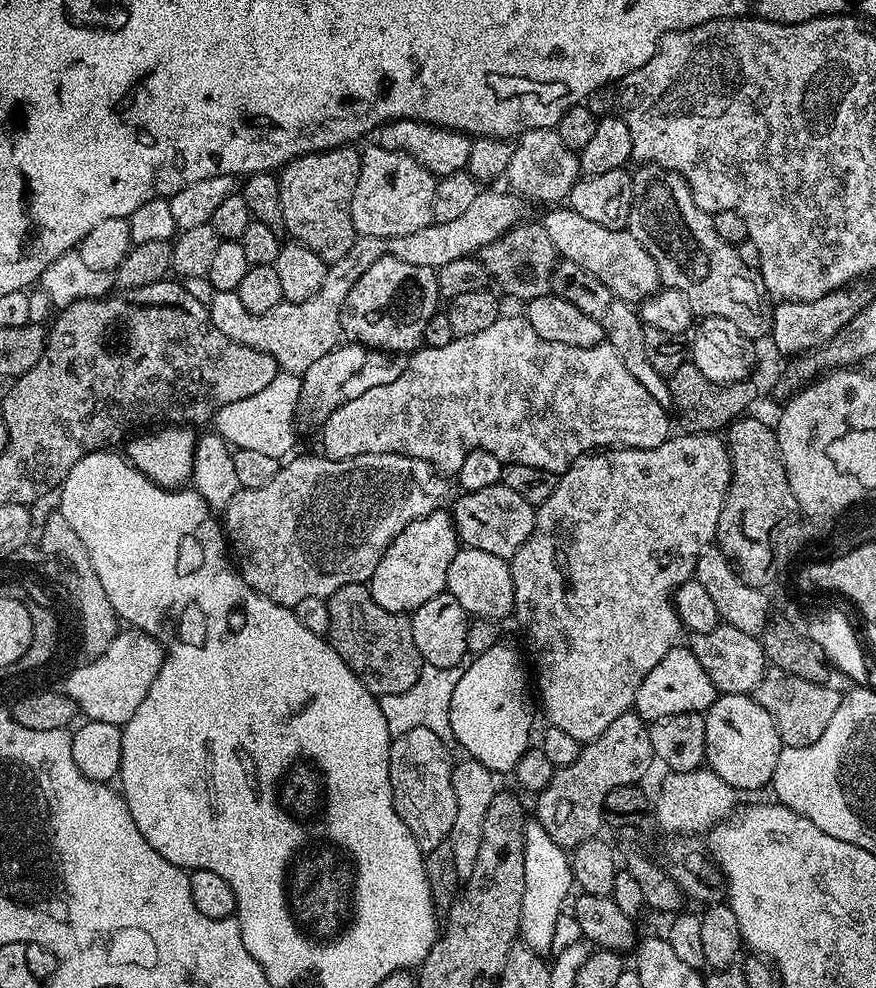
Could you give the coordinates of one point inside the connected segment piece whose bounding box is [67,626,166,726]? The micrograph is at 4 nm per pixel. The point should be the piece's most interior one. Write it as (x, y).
(113, 688)

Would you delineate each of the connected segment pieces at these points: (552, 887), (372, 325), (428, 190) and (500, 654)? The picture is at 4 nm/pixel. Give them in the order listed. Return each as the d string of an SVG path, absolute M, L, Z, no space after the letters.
M530 820L524 825L523 865L525 867L525 885L518 936L525 947L546 956L552 952L556 920L563 913L564 900L574 886L571 859L567 851L558 846L546 830L543 830L540 823Z
M383 256L354 282L340 311L340 331L345 341L364 344L389 354L411 354L424 343L426 322L441 307L435 268L410 266L393 256Z
M379 146L363 149L360 152L358 186L354 186L354 198L350 202L350 218L357 237L402 238L433 223L436 181L437 177L426 170L422 162L410 158L410 154Z
M501 642L495 644L493 648L490 650L486 650L486 654L482 654L481 656L475 657L471 661L473 664L469 663L467 667L461 671L460 677L458 678L458 682L454 686L454 694L450 698L450 726L452 727L452 740L455 743L460 743L462 747L465 748L467 755L471 757L471 759L477 760L478 762L482 762L482 766L487 766L487 764L492 764L490 768L493 774L501 774L501 772L511 773L513 769L515 769L516 763L518 762L518 758L522 758L522 754L527 750L528 747L533 743L532 740L532 708L528 705L528 684L530 688L530 680L524 677L524 664L520 661L520 656L515 652L514 649L511 648L507 642Z

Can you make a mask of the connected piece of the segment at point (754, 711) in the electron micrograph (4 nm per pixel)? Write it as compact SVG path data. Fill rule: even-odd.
M720 694L716 701L703 713L706 722L707 767L712 769L722 782L726 782L737 793L756 792L759 788L767 789L772 782L772 775L778 766L781 743L774 718L758 706L755 695Z

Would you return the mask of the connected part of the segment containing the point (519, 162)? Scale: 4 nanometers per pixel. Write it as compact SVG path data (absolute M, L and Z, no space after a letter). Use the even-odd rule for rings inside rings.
M535 128L524 132L512 144L510 166L506 173L507 187L517 196L524 197L525 201L537 200L544 206L556 206L567 201L570 190L576 185L582 173L580 157L556 133L555 128Z

